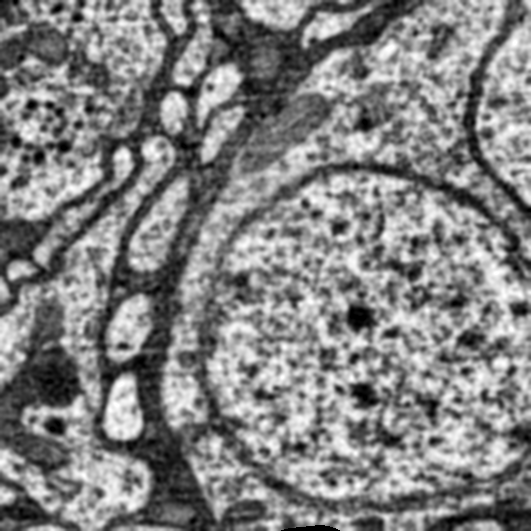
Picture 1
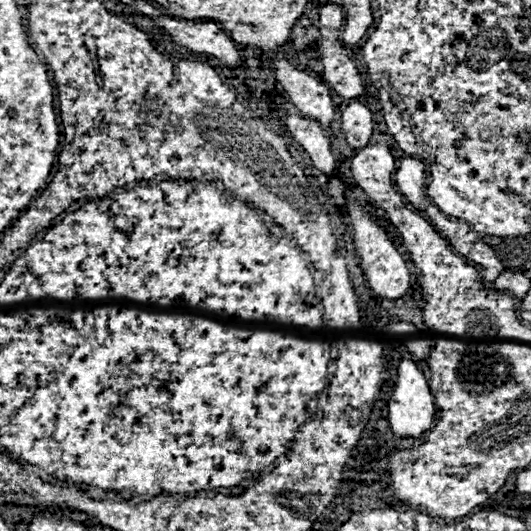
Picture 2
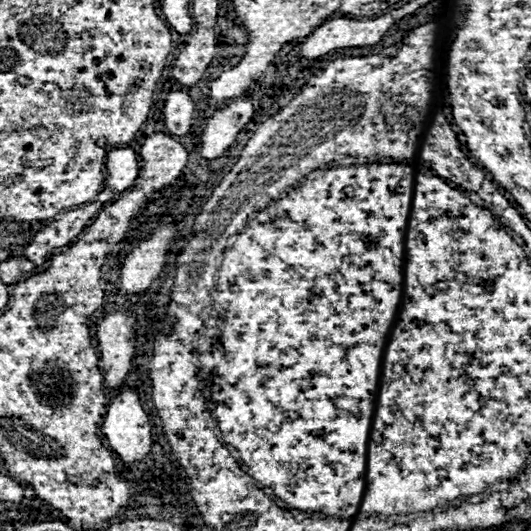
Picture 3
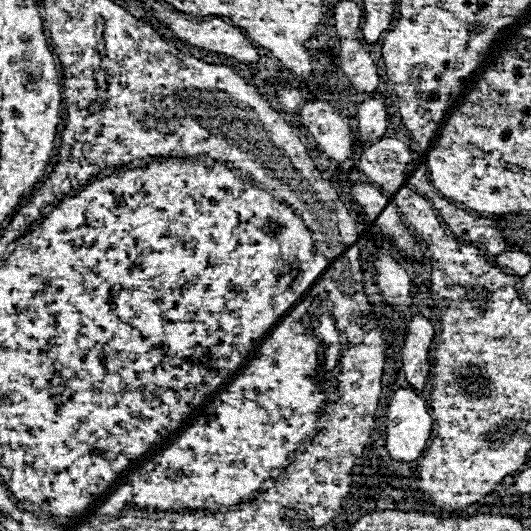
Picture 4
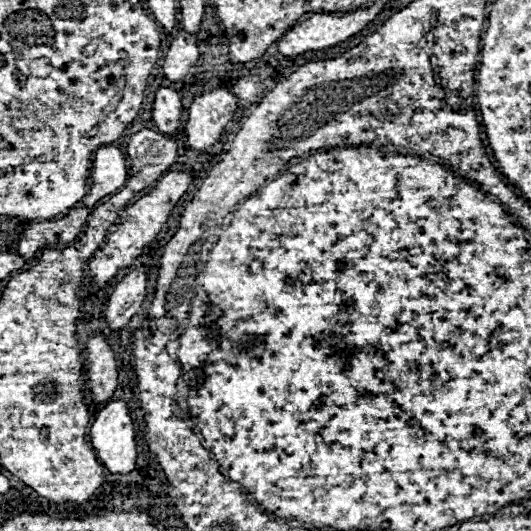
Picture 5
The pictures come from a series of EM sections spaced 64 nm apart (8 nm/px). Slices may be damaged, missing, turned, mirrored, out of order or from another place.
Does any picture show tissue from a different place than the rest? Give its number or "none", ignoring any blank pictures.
none

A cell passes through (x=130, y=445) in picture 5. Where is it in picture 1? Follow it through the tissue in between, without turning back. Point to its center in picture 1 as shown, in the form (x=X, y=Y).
(x=123, y=421)

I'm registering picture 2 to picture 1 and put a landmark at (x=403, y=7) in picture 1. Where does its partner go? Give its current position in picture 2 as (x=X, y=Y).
(x=126, y=17)

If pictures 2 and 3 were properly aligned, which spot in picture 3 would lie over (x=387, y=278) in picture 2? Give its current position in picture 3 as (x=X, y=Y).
(x=148, y=262)

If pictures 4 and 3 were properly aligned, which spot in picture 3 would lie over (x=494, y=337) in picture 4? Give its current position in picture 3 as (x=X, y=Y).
(x=31, y=344)

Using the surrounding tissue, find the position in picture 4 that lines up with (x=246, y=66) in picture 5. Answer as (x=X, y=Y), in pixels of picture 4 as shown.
(x=294, y=74)

